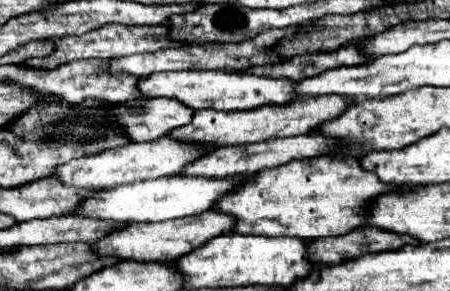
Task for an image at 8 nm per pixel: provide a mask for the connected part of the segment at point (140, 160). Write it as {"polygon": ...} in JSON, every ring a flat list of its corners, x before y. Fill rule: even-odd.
{"polygon":[[168,136,152,140,152,142,130,142,126,146,110,148,98,154,74,158,68,164,62,164,56,168,52,178,58,178,58,182,76,182,70,186,76,188,114,188,120,184,128,182,138,182,138,180,150,180,150,178,162,178,162,176,174,176,182,172,182,168,194,160,194,156,202,156,202,152,194,152,194,148,178,148,174,140],[84,182,84,184,82,184]]}

